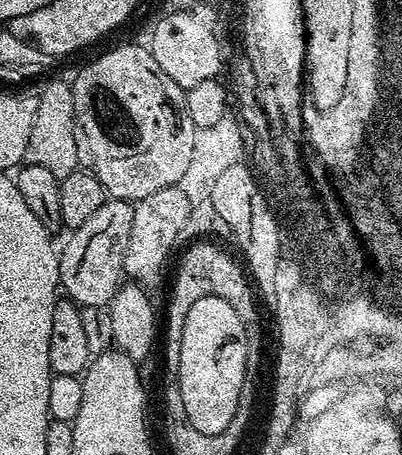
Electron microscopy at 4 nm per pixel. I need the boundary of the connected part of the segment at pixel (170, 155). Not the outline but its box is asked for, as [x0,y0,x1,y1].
[71,46,198,201]

